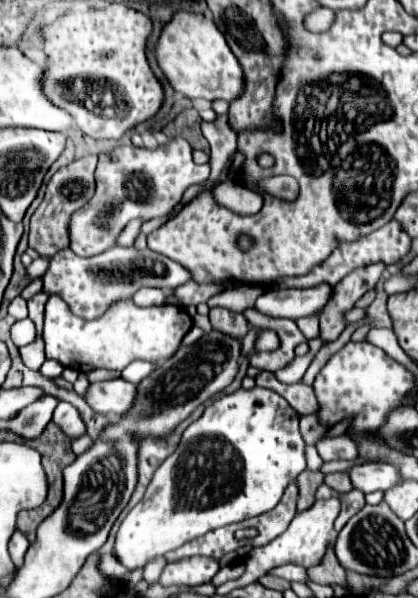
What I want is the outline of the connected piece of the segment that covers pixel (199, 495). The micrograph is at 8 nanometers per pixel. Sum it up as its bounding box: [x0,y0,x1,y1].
[114,387,306,569]

